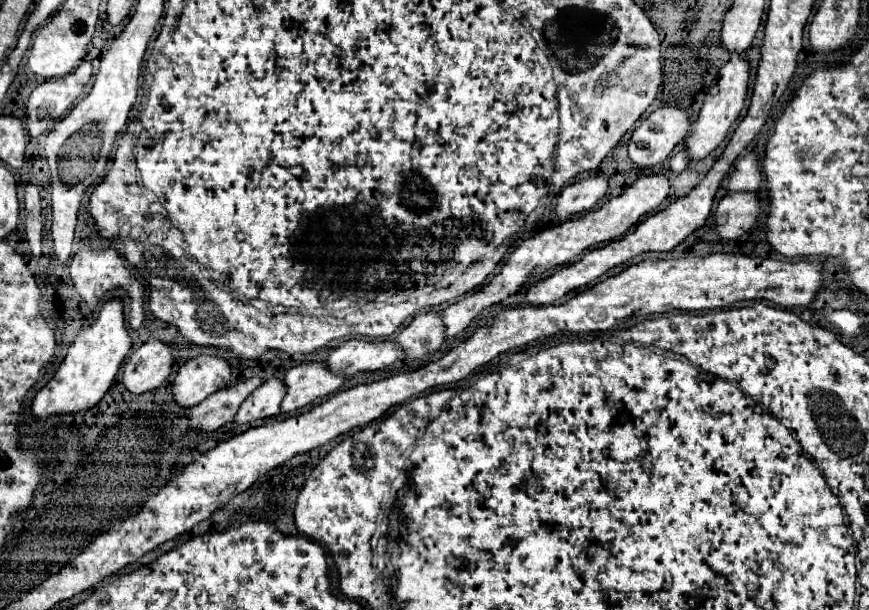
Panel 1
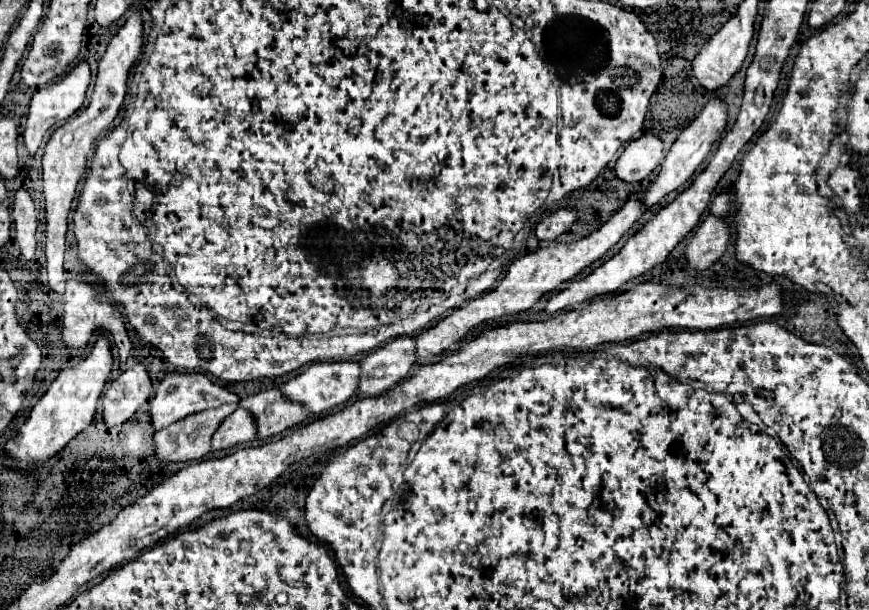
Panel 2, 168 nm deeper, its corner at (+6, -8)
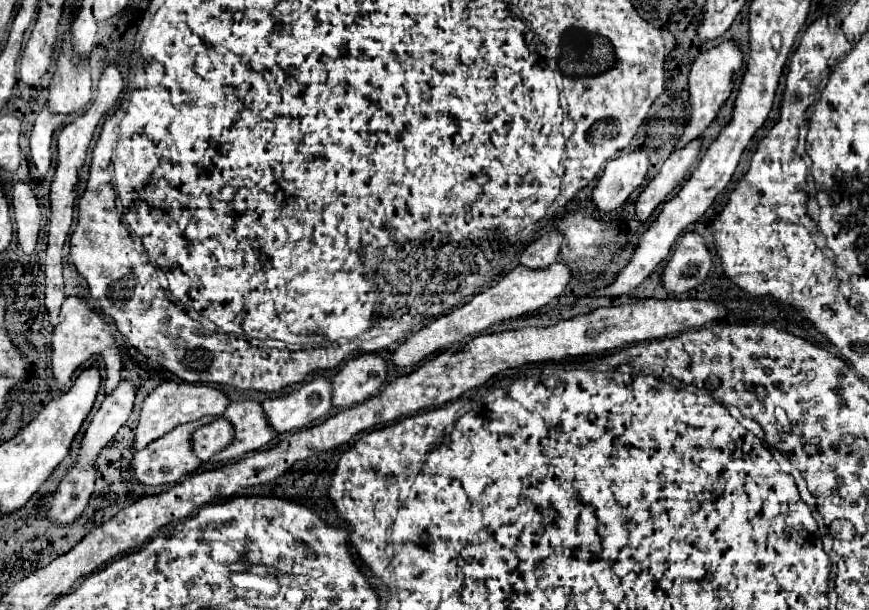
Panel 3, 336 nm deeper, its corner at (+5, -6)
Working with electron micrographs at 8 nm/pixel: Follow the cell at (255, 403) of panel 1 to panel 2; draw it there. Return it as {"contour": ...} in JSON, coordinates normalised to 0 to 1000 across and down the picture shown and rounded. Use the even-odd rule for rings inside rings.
{"contour":[[[272,670],[255,690],[255,697],[244,713],[244,739],[267,736],[278,726],[288,726],[292,716],[295,716],[292,687],[281,670]]]}

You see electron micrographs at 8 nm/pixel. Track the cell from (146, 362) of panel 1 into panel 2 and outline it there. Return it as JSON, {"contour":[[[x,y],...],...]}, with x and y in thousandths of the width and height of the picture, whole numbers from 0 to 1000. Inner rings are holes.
{"contour":[[[157,595],[152,605],[138,611],[138,618],[124,634],[120,648],[120,664],[117,664],[120,697],[127,703],[152,687],[159,667],[166,657],[170,657],[173,641],[175,628],[163,595]]]}

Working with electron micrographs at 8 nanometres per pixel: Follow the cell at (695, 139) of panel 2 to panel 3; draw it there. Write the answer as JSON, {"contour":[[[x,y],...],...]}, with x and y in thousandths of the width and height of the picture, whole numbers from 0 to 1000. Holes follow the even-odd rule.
{"contour":[[[807,225],[791,234],[791,241],[777,244],[770,261],[763,267],[763,277],[756,290],[747,297],[747,303],[738,313],[738,320],[731,330],[731,346],[738,362],[745,362],[749,349],[765,333],[772,316],[788,297],[795,274],[802,267],[802,257],[807,251]]]}

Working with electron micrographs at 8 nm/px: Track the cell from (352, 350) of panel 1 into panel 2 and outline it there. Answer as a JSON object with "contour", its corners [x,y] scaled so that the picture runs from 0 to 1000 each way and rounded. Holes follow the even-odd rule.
{"contour":[[[389,592],[389,595],[361,595],[348,615],[334,621],[325,631],[325,651],[338,661],[345,661],[348,670],[357,680],[375,677],[389,664],[396,664],[412,638],[414,605],[407,592]]]}

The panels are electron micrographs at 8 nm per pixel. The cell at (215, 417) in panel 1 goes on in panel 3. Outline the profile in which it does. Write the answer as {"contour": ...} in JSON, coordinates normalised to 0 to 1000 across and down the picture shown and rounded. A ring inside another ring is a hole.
{"contour":[[[231,687],[229,693],[206,697],[199,707],[190,710],[188,716],[178,720],[167,736],[158,739],[153,749],[153,759],[151,759],[155,782],[167,795],[194,795],[194,792],[206,792],[208,785],[224,775],[231,766],[231,752],[224,746],[224,736],[220,733],[220,713],[224,710],[224,703],[238,697],[241,690],[247,690],[247,687]]]}

